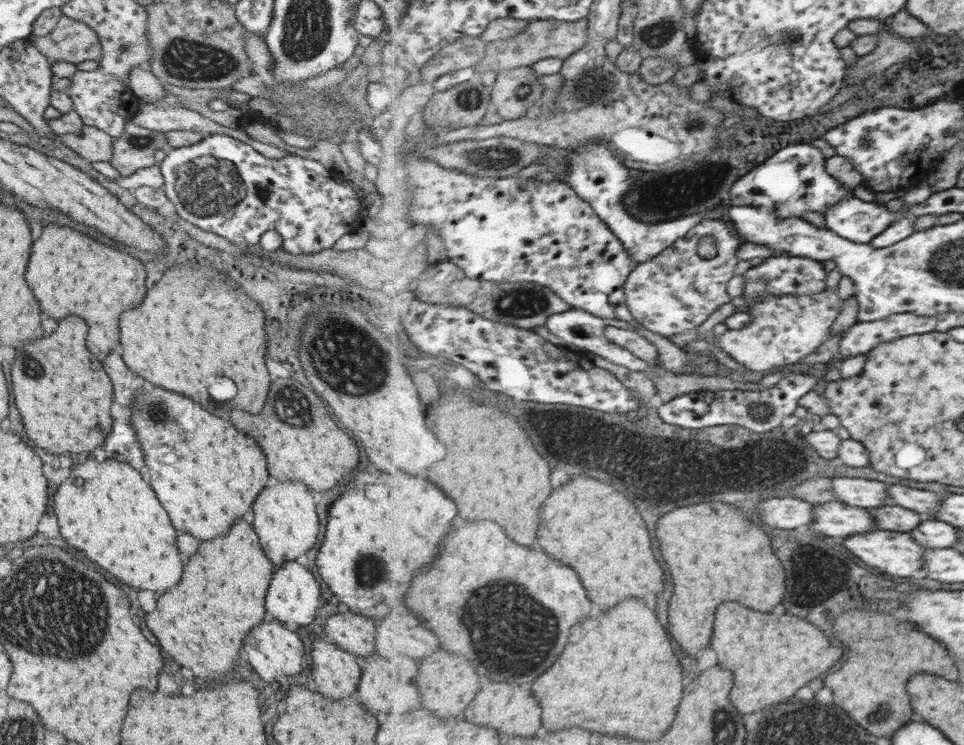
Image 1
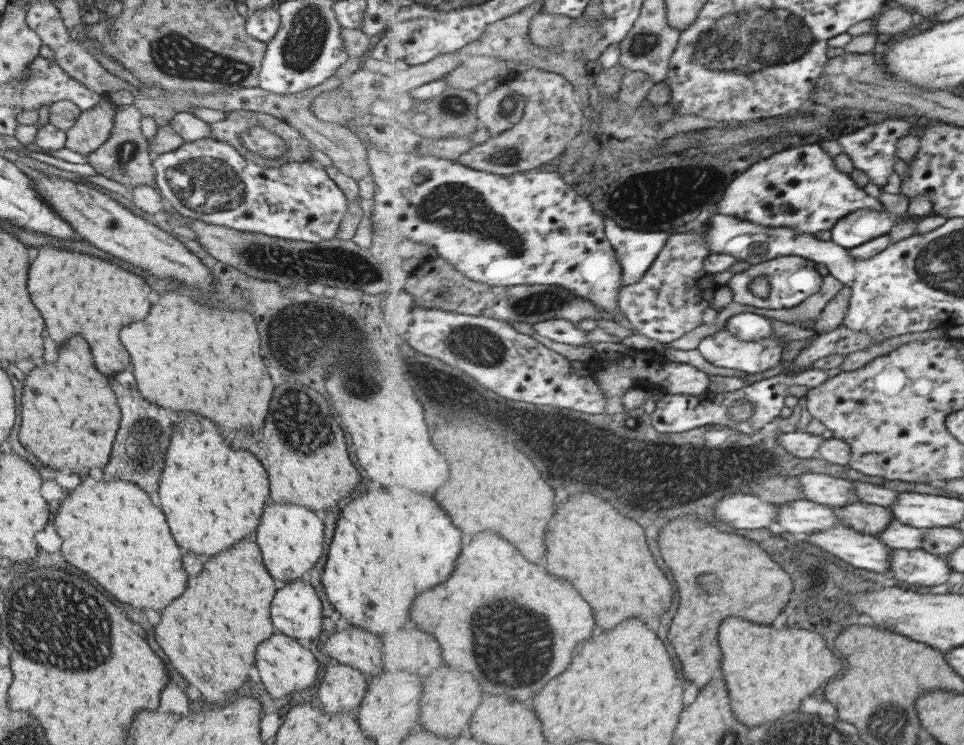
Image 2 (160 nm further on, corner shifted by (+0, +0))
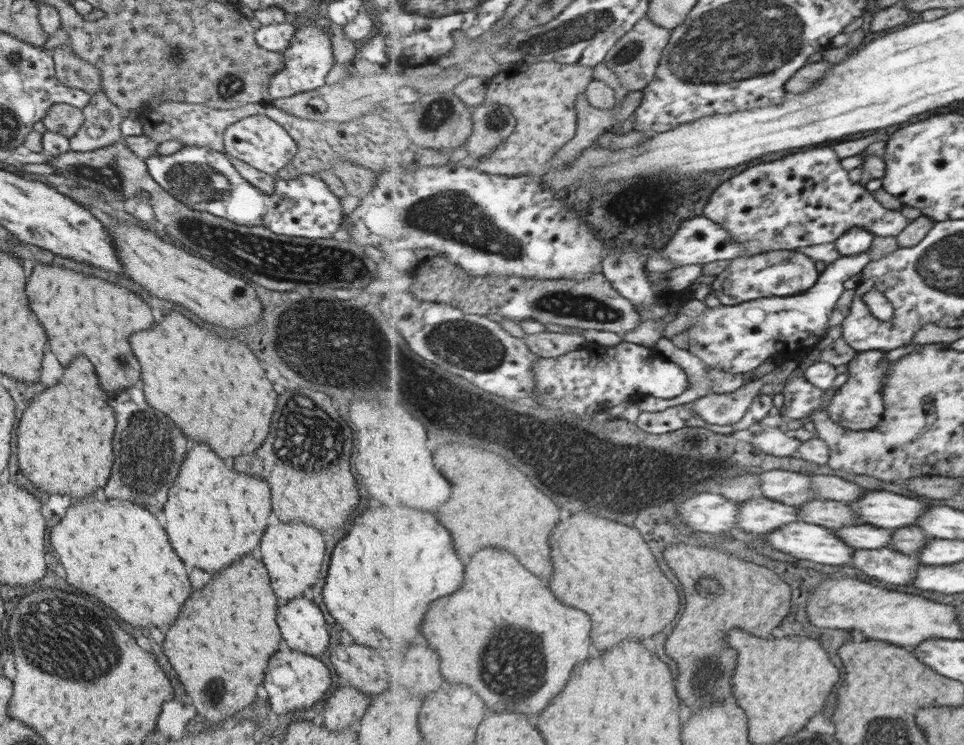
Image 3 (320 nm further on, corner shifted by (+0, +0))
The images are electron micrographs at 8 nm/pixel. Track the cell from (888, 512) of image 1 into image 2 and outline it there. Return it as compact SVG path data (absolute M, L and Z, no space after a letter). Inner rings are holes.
M849 503L842 507L834 507L836 515L844 522L845 527L851 527L861 534L876 535L890 522L896 520L890 507L877 504Z

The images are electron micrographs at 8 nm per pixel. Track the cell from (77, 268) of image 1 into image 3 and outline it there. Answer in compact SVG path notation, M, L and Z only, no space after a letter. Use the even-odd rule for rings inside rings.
M35 266L25 284L25 292L29 308L43 326L49 348L61 366L69 364L69 356L87 356L103 392L123 392L139 380L141 370L129 350L127 338L153 324L149 306L141 297L119 285L113 286L97 277L89 278L57 266Z

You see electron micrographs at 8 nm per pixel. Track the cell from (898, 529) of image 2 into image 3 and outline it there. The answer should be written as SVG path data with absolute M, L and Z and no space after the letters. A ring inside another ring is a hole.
M872 524L843 525L832 531L847 544L857 549L878 549L890 545L894 529Z

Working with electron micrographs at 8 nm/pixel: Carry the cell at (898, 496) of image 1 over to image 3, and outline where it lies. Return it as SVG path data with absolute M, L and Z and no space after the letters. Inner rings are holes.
M811 475L812 485L819 498L850 503L866 495L868 490L835 475Z

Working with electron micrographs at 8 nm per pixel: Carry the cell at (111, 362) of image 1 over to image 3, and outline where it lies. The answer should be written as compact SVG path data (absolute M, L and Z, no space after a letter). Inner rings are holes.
M139 384L125 390L125 394L109 398L107 402L115 414L115 432L111 440L114 458L110 468L111 476L103 488L105 498L143 502L141 506L145 506L151 514L161 512L167 498L167 490L173 484L183 454L189 448L189 440L175 428L175 424L165 414L145 404Z

